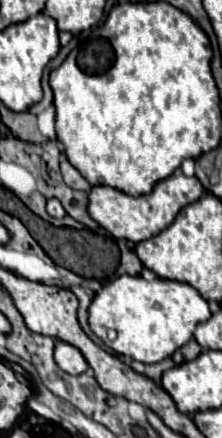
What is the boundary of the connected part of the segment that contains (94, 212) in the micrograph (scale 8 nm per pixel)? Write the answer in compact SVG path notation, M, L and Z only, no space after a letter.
M180 172L160 180L152 188L152 192L144 196L128 196L112 186L92 186L92 190L88 192L88 214L114 238L142 242L164 230L174 220L178 210L190 202L196 202L202 192L204 186L198 182L198 178L186 178Z

